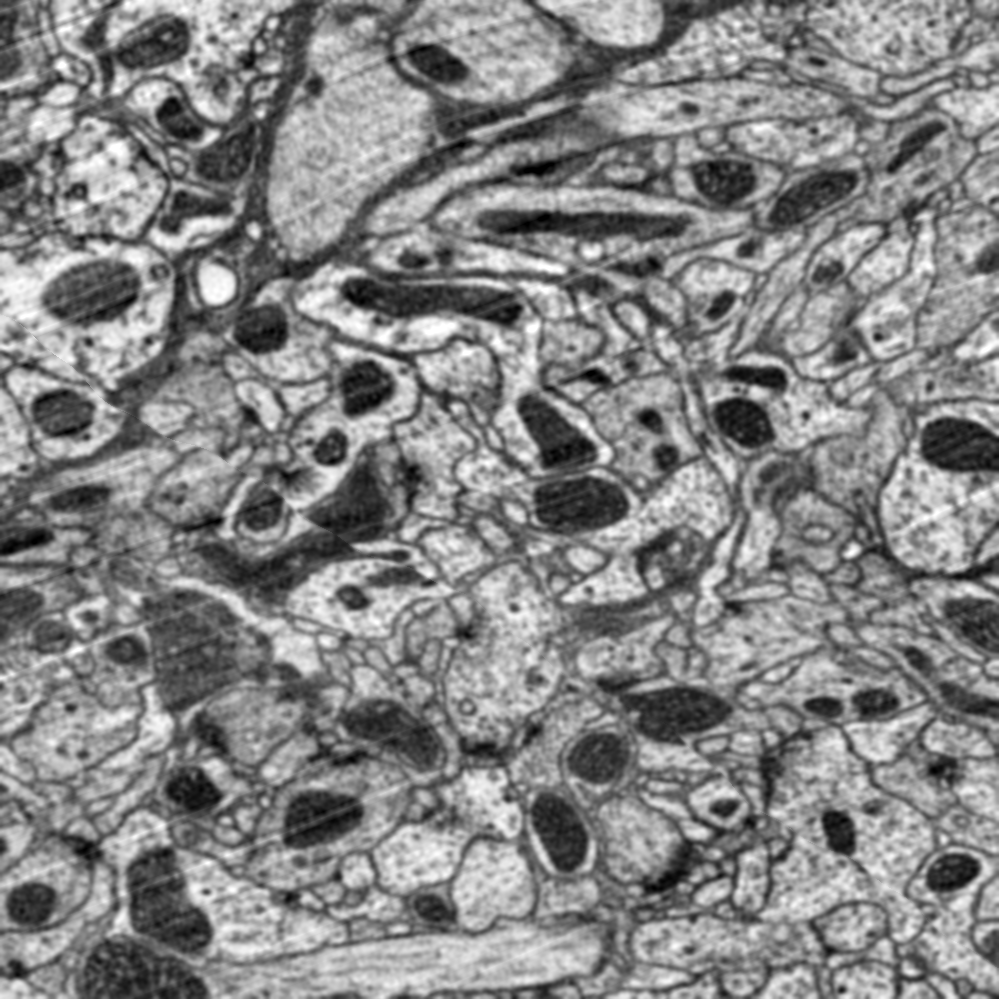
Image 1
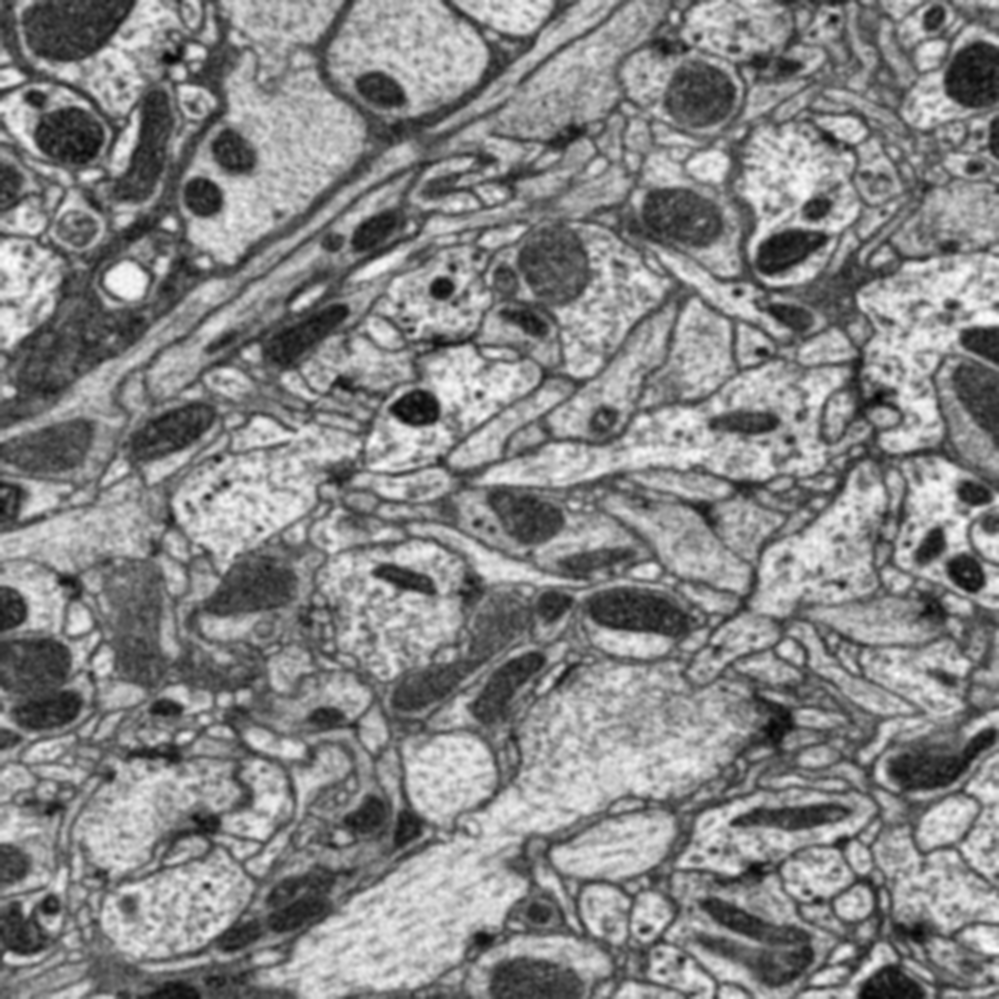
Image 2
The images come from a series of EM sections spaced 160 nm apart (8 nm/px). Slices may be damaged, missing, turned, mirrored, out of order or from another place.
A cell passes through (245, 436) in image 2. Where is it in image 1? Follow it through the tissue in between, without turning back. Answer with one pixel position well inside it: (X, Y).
(370, 390)

